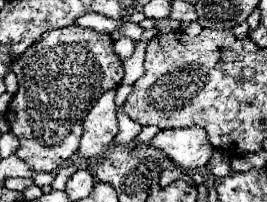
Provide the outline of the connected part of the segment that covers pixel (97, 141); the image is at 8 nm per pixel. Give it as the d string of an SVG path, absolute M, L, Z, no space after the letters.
M110 90L100 96L94 108L84 118L84 136L80 140L80 158L94 158L108 150L112 138L118 132L116 120L116 106L114 106L114 92Z

